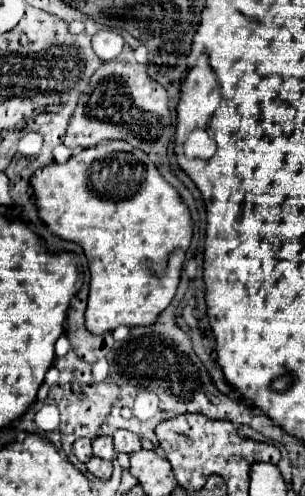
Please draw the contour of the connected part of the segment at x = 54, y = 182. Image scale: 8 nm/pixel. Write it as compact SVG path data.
M112 140L86 148L74 154L68 162L52 162L38 168L30 180L34 188L36 206L46 226L60 238L78 242L90 264L90 296L86 308L86 328L92 334L104 334L116 326L148 326L158 314L166 310L176 294L176 288L164 288L162 274L168 268L168 256L174 250L188 250L192 242L192 214L180 198L178 190L170 186L158 172L156 164L144 150L132 148L128 142Z

